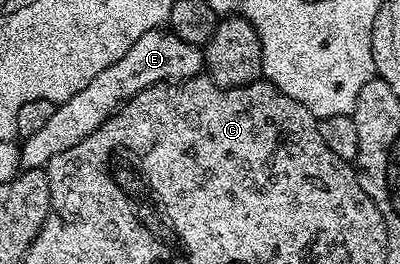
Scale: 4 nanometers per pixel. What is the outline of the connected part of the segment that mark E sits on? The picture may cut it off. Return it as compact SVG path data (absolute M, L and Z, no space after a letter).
M155 28L142 34L142 38L138 38L122 58L106 66L73 98L56 105L53 116L37 132L23 137L19 145L21 165L28 170L43 169L56 154L62 154L98 130L134 94L155 84L183 82L204 71L204 53L197 45L182 42L182 38L164 28Z

